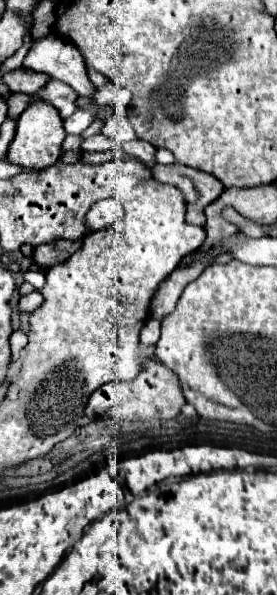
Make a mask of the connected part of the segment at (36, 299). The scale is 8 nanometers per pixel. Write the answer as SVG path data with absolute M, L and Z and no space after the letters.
M35 290L34 292L26 296L21 296L18 303L18 308L22 313L23 312L31 313L36 308L41 306L43 301L44 301L43 296L38 291Z

